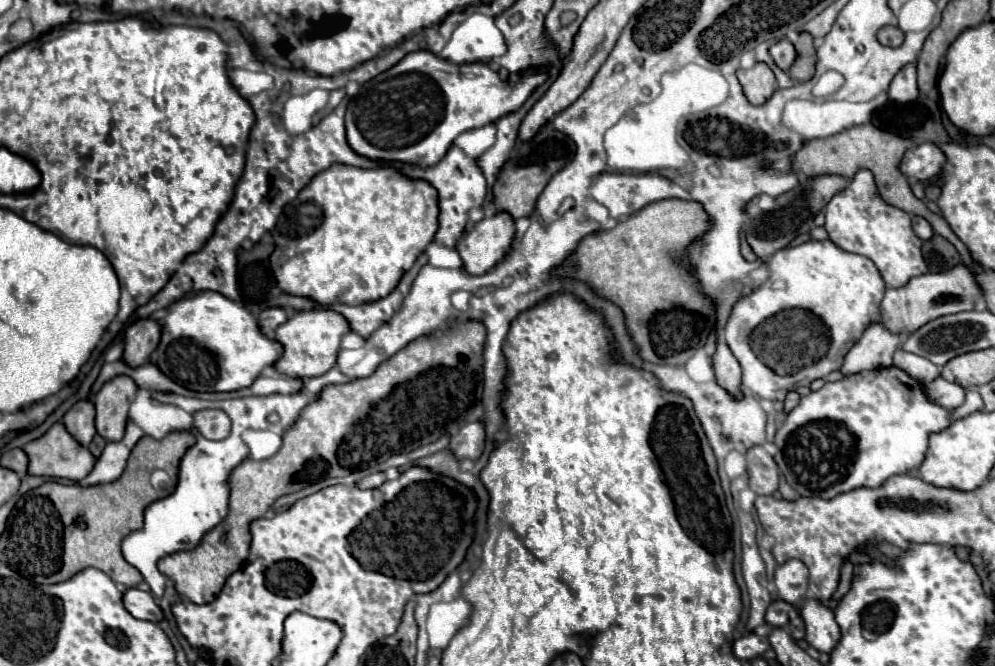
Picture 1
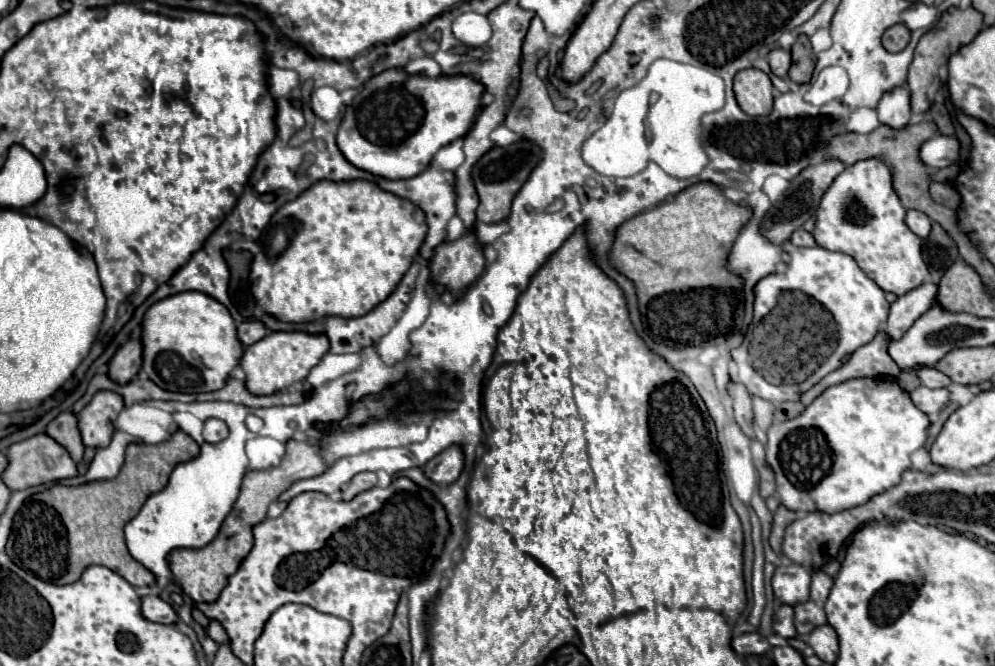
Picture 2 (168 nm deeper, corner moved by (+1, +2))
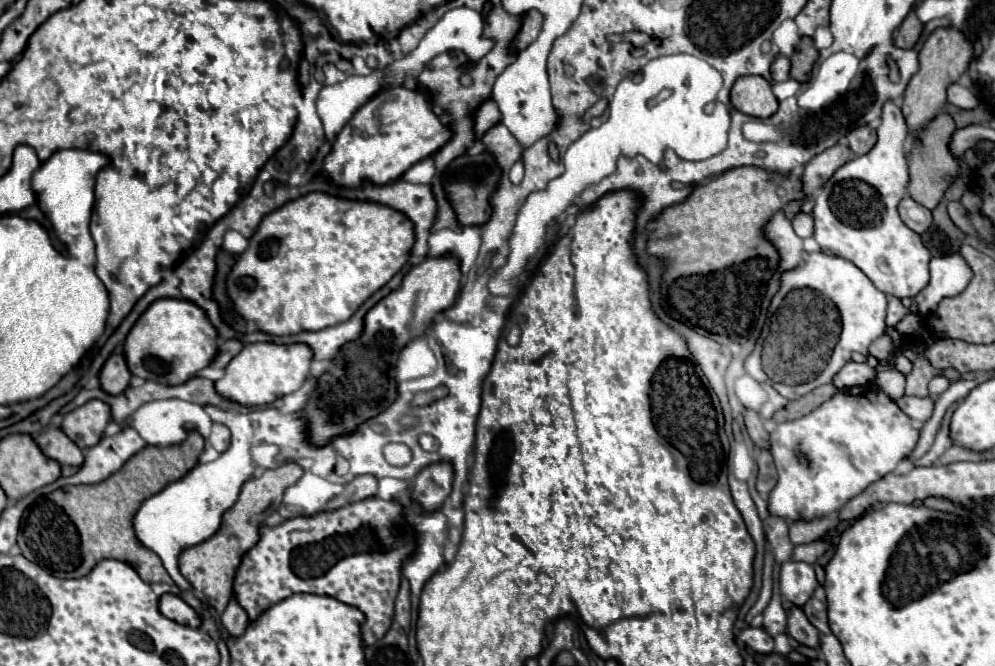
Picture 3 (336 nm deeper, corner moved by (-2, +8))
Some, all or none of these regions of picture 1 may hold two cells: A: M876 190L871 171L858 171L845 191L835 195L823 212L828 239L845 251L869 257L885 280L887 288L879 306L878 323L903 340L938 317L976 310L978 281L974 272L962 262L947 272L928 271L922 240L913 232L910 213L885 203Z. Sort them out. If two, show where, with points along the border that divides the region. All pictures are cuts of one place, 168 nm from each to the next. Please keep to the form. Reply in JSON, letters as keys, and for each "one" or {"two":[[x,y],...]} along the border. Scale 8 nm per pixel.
{"A":{"two":[[928,271],[912,276],[901,286],[887,287]]}}

